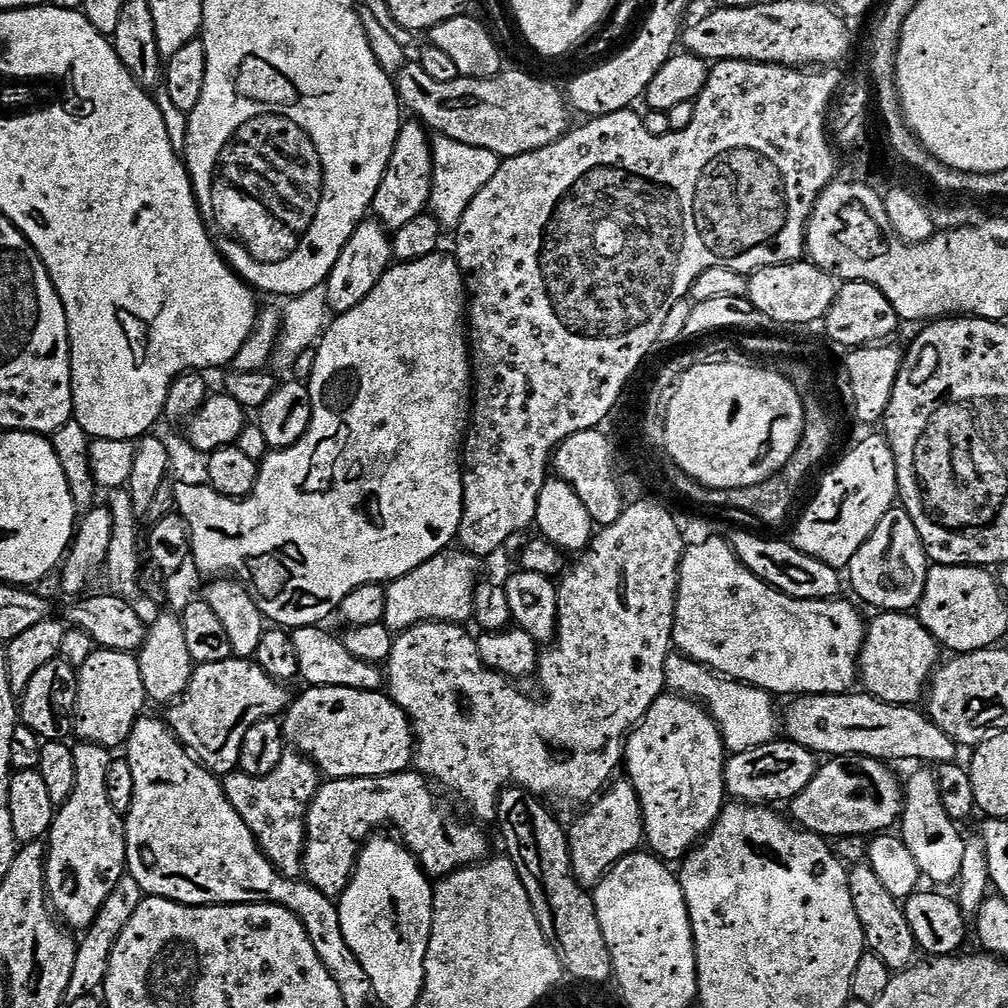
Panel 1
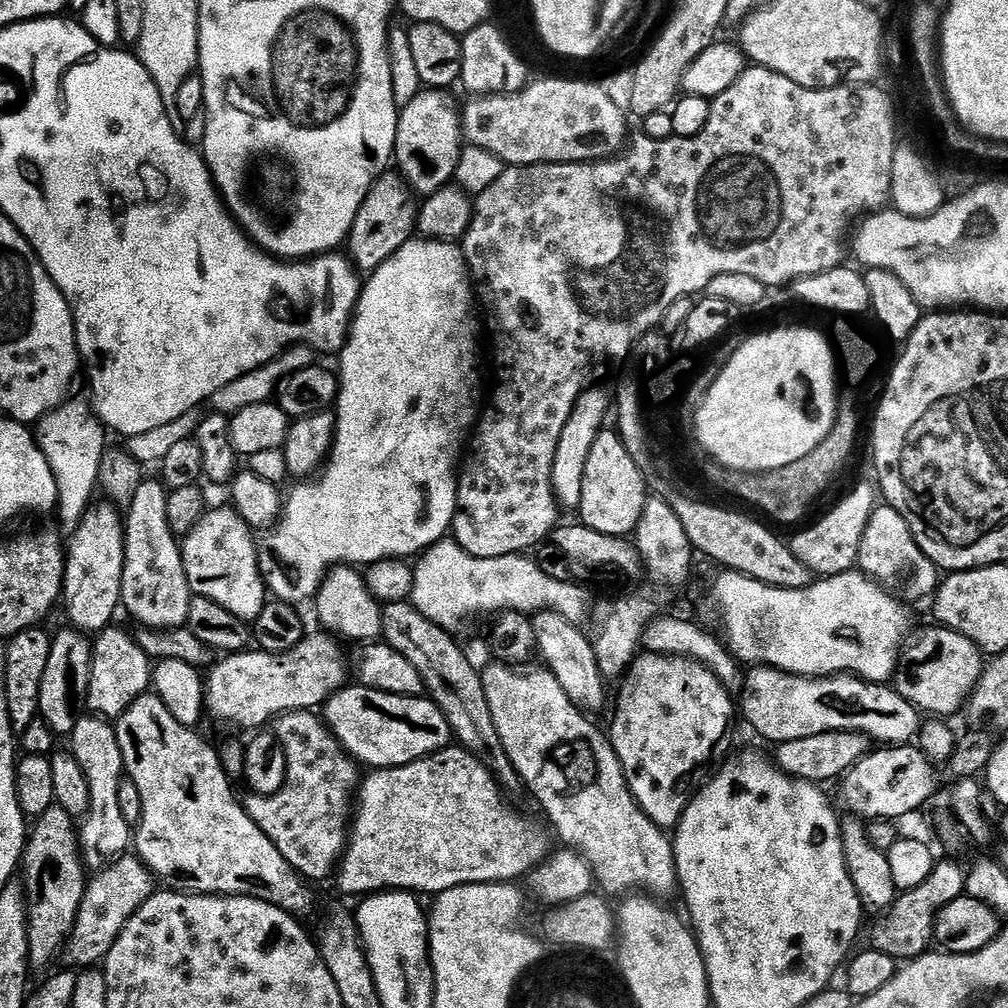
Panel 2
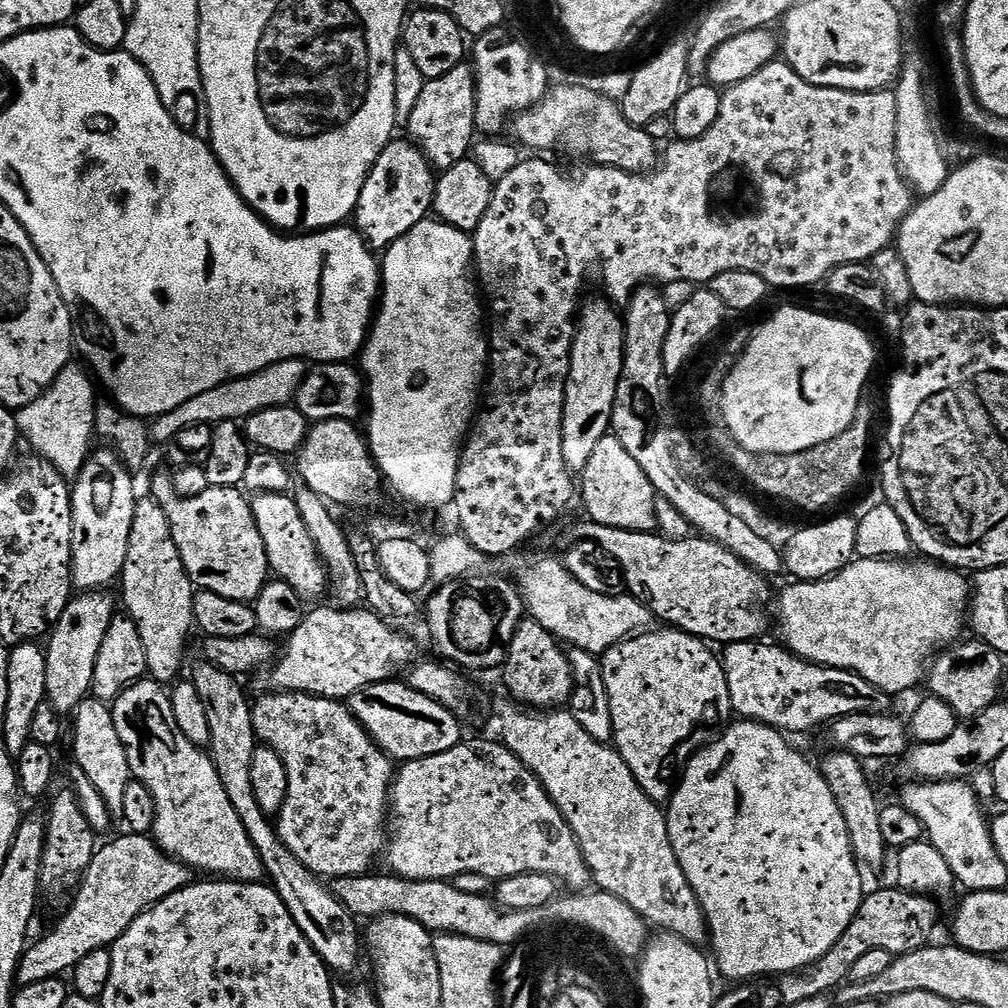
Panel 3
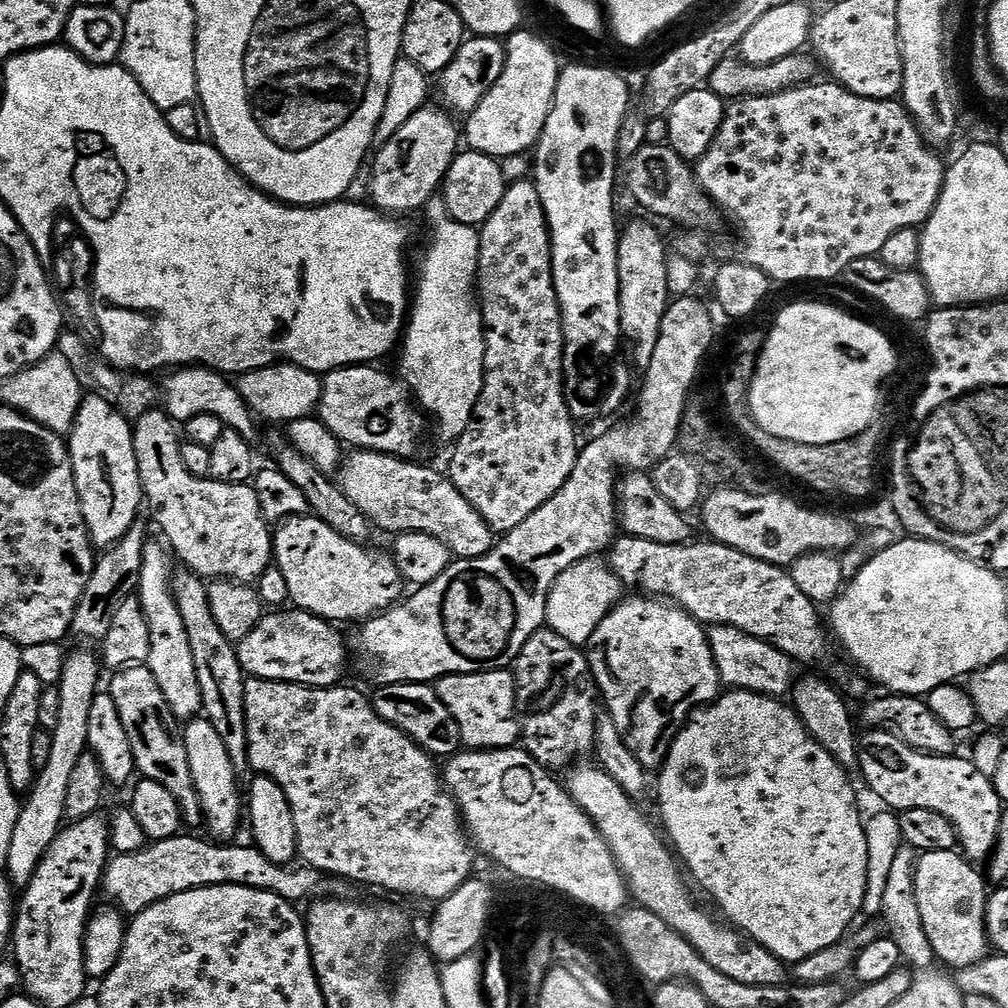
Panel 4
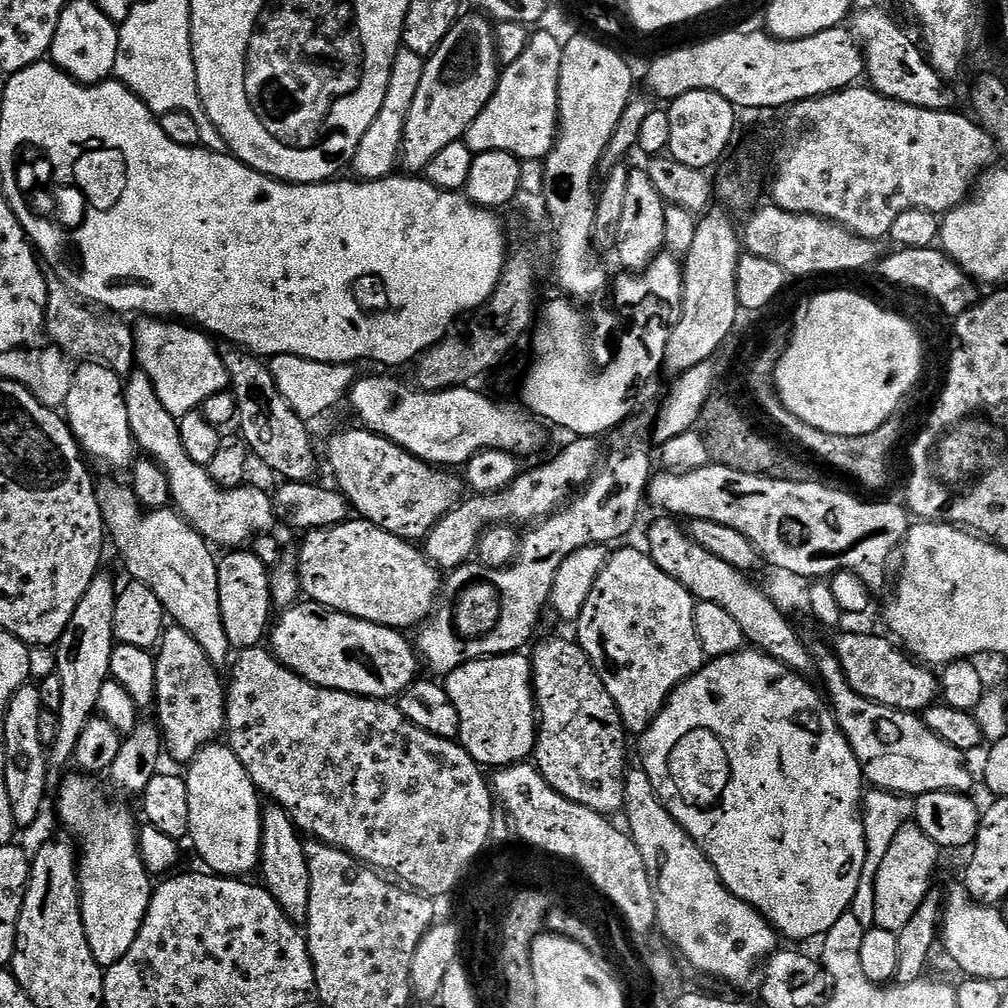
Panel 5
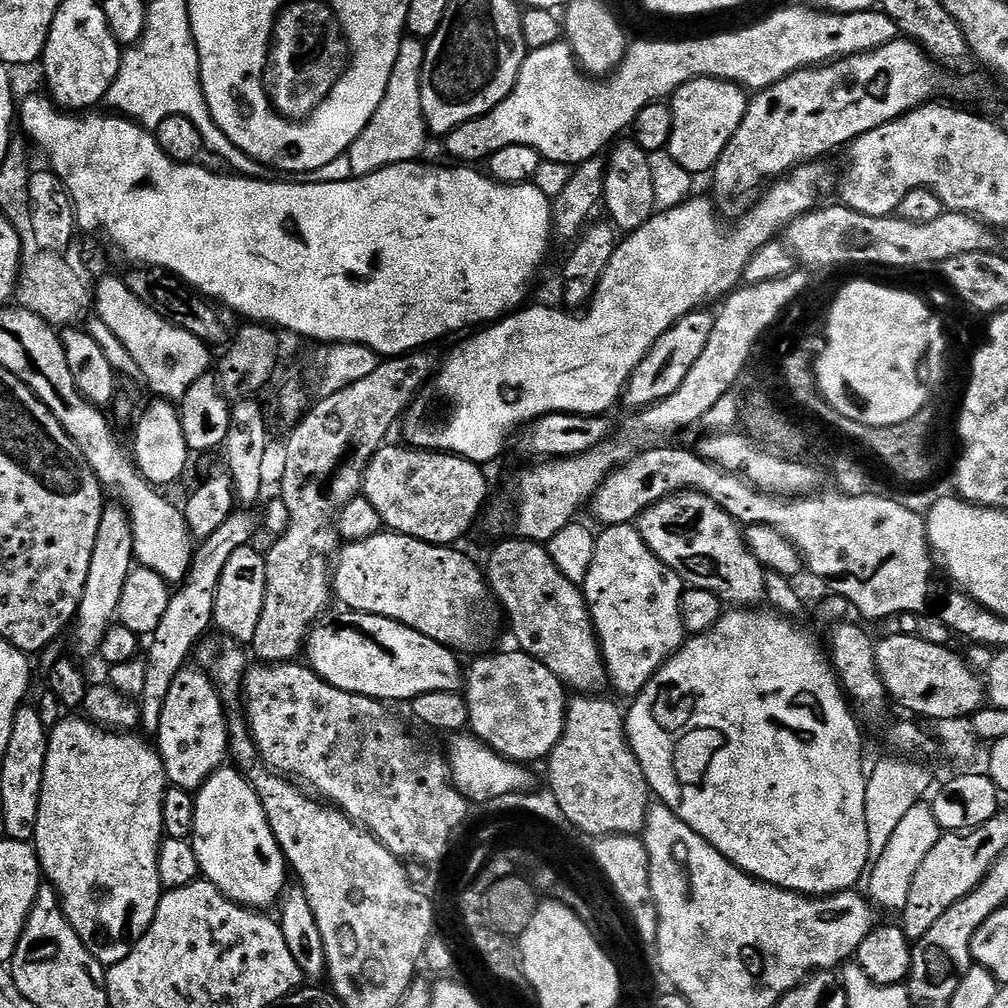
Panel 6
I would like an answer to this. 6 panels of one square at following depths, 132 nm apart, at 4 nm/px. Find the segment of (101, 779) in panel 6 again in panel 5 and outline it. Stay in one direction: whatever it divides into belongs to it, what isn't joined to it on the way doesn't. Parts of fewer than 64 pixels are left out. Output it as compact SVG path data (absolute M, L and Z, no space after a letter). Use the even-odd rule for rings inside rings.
M75 775L63 777L56 808L61 822L80 839L80 913L90 954L101 966L111 966L134 946L152 901L154 880L142 866L135 818L120 804L103 804L92 785L95 783L87 775Z

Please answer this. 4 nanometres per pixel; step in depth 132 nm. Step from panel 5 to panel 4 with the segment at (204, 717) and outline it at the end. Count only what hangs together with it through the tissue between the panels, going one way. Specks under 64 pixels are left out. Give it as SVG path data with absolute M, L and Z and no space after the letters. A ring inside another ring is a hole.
M149 539L144 547L138 595L146 614L146 622L150 626L150 658L146 666L154 674L154 682L158 682L158 690L166 694L166 706L170 706L174 718L187 722L197 719L203 713L204 703L202 686L198 686L198 673L194 670L190 637L186 634L186 622L182 622L178 602L172 593L174 572L173 569L168 569L171 564L174 564L174 560L169 549L159 539Z

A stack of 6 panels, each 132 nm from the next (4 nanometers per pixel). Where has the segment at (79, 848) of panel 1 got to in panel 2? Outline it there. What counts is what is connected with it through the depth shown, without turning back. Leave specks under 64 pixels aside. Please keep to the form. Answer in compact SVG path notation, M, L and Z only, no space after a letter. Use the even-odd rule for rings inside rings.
M95 714L81 715L70 733L70 740L70 751L74 758L78 758L78 766L82 766L82 774L86 774L86 782L90 786L90 806L78 828L82 859L89 869L101 870L129 851L134 836L118 807L118 786L126 776L122 750L118 746L115 727Z

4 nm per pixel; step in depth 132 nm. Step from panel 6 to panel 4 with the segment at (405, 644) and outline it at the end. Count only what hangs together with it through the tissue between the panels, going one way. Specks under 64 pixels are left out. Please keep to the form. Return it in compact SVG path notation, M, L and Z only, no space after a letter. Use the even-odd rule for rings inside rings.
M272 610L261 616L254 630L238 641L240 665L258 680L281 680L287 684L305 684L307 688L334 688L341 683L348 652L344 640L333 625L309 612Z

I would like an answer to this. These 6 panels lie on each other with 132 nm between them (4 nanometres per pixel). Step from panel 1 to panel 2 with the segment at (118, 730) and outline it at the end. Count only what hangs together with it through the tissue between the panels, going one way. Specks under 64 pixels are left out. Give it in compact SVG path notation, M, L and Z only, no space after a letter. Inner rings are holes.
M109 626L95 637L92 644L92 669L86 708L101 718L118 718L140 696L149 691L152 683L153 661L138 646L131 631L123 632L117 626Z

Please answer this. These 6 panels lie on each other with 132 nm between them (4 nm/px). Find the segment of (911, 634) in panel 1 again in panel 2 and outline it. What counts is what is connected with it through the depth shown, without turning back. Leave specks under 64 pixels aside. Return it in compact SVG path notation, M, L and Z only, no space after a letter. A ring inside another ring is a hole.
M931 626L932 628L920 628L913 636L905 635L900 646L900 655L896 658L896 670L894 673L894 687L896 693L906 702L910 702L921 713L932 718L952 718L956 711L963 709L969 701L969 696L986 665L985 657L979 646L970 642L961 632L955 632L943 626Z

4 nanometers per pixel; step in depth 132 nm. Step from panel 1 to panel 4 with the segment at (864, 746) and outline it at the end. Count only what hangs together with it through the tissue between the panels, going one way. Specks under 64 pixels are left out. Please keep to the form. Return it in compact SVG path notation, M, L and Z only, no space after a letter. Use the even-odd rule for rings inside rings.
M711 625L707 629L707 634L708 645L720 675L721 685L732 690L741 688L747 692L761 692L764 696L777 698L789 695L794 683L794 675L792 676L794 661L791 656L734 626Z

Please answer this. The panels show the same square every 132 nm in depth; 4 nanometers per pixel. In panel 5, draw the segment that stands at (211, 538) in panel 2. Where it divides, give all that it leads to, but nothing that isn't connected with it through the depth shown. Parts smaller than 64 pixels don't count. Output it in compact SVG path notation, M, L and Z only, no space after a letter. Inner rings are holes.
M133 370L127 373L123 386L126 414L130 414L130 430L135 447L139 451L141 448L144 451L141 453L164 471L175 511L195 532L217 549L236 550L247 545L257 534L273 531L278 517L271 495L251 486L219 488L210 478L207 467L193 462L186 450L182 450L177 417L172 416L166 406L162 406L158 390L154 390L154 382L150 382L144 372Z

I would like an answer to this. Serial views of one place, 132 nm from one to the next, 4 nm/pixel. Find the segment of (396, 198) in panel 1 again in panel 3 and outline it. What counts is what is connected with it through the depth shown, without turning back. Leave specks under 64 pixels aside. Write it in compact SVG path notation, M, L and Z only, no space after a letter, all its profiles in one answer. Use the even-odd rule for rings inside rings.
M467 63L454 66L450 74L442 74L442 78L434 78L425 83L422 95L418 98L418 106L414 106L414 114L410 114L406 125L407 135L414 141L416 147L424 152L433 169L443 170L458 162L469 159L474 148L472 135L477 135L476 126L476 73Z

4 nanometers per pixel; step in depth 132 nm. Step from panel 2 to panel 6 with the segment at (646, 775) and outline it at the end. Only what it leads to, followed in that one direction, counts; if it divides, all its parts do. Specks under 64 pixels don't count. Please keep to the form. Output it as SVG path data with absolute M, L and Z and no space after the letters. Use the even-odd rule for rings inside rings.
M609 524L596 537L594 562L582 585L584 601L592 615L596 636L600 639L600 653L604 655L604 665L608 667L611 687L616 687L627 698L635 698L648 685L650 678L684 645L686 633L680 599L684 596L686 585L678 573L670 570L646 546L639 527L631 524Z

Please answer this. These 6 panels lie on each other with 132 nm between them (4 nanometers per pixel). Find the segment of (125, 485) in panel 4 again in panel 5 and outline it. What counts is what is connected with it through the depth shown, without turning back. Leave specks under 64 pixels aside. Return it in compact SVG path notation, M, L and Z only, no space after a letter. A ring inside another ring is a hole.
M99 361L79 363L73 371L70 394L67 395L62 412L85 457L91 458L93 456L98 463L105 464L108 468L131 469L133 467L134 441L130 430L130 414L126 414L123 379L114 368L101 364Z

